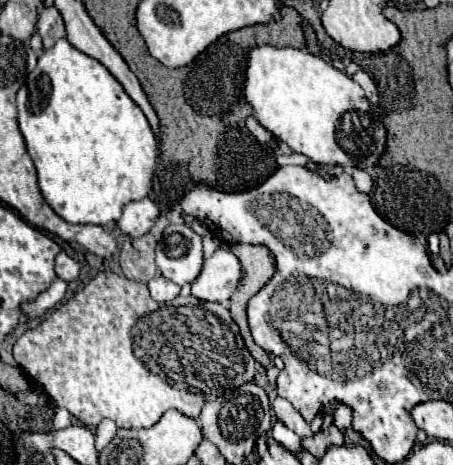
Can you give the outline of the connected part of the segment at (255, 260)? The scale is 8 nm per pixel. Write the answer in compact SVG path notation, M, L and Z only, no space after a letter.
M237 243L231 247L231 251L237 255L237 259L241 261L241 267L245 271L237 291L231 297L231 315L235 319L235 323L241 329L243 341L249 349L249 353L263 365L269 365L269 355L255 345L249 327L247 327L247 301L273 277L275 273L275 257L271 255L271 251L265 245L247 245L247 243Z

